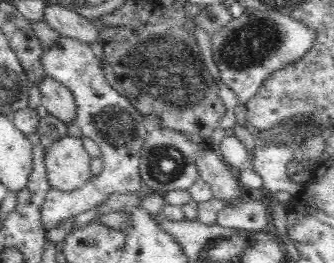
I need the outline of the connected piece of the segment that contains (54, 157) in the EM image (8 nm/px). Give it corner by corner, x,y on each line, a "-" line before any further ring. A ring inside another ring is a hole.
64,136
56,140
46,152
46,180
50,190
72,194
86,186
92,178
90,156
86,154
82,140

